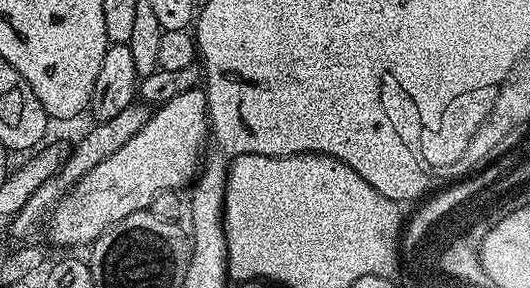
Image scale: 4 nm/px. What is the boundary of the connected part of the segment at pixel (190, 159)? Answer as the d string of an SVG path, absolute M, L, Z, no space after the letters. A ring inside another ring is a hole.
M195 88L180 92L180 96L172 96L172 100L161 103L151 113L148 124L144 124L144 128L140 128L140 132L136 132L136 136L132 136L128 144L124 144L124 148L100 160L96 168L92 168L59 200L50 211L44 230L50 233L51 240L58 246L89 247L104 231L124 220L124 216L132 216L132 212L149 210L152 200L160 192L178 192L181 191L181 186L189 187L200 173L200 167L203 165L202 153L205 152L206 142L208 146L210 137L210 117L206 111L205 89Z

